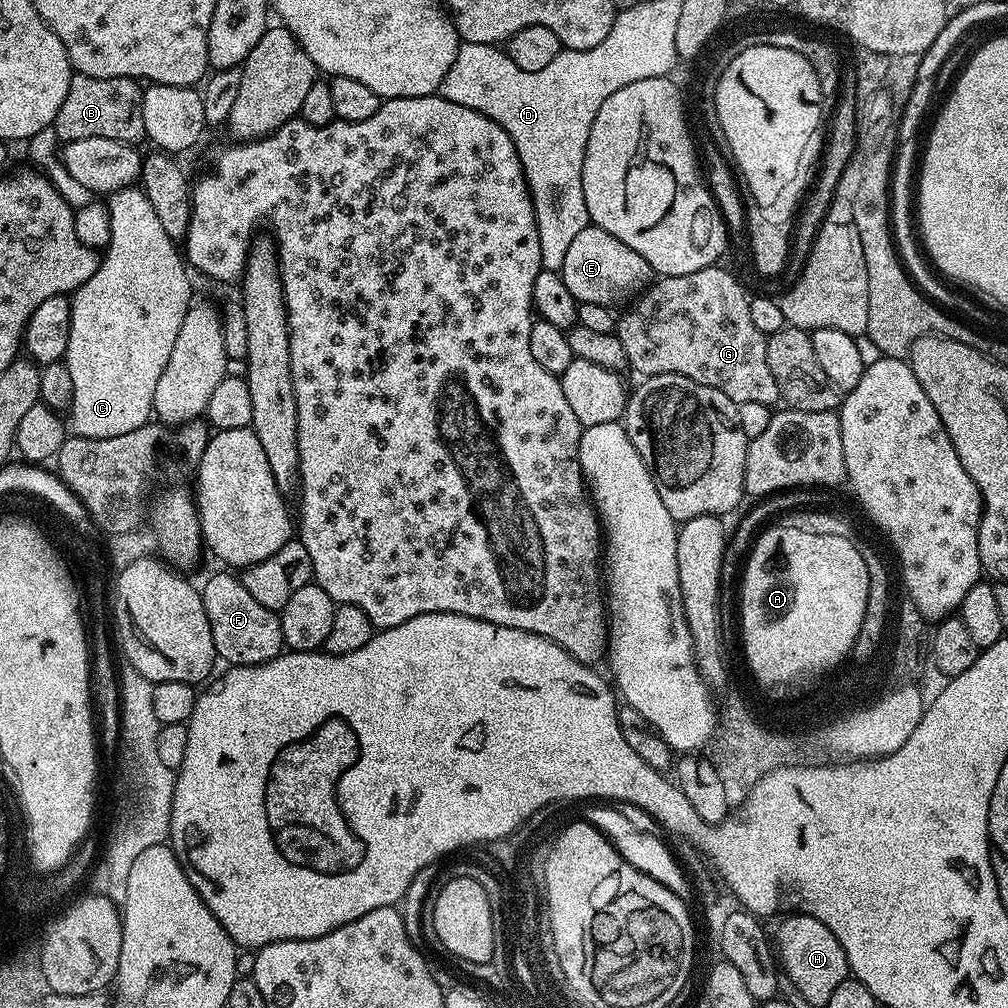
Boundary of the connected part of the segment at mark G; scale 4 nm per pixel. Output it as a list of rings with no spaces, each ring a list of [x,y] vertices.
[[[720,267],[694,270],[694,274],[681,276],[660,276],[631,305],[633,308],[617,319],[615,334],[622,342],[622,350],[626,350],[626,361],[630,368],[632,364],[634,371],[641,372],[641,377],[682,374],[694,382],[702,382],[702,386],[722,390],[722,394],[726,394],[726,398],[738,406],[758,402],[772,408],[779,405],[781,399],[778,382],[774,382],[774,374],[770,371],[770,362],[766,362],[768,342],[765,333],[750,322],[749,293],[744,293],[743,286]]]

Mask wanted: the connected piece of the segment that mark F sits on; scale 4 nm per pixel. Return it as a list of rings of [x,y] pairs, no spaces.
[[[220,570],[202,584],[206,618],[210,618],[210,634],[214,634],[214,650],[225,665],[261,664],[281,655],[285,647],[282,626],[277,613],[261,606],[242,586],[239,575]]]

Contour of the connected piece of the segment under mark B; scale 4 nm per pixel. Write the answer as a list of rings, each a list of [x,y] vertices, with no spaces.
[[[73,75],[70,90],[56,115],[54,133],[60,142],[78,138],[114,138],[123,144],[135,145],[143,141],[141,85],[133,77],[94,78],[93,76]]]

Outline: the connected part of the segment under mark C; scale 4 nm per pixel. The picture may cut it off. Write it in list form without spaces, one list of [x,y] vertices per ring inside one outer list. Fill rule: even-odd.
[[[143,187],[120,188],[107,197],[106,207],[110,214],[110,242],[96,273],[71,297],[72,321],[66,357],[70,379],[74,382],[70,428],[75,435],[91,440],[130,434],[149,423],[153,415],[154,386],[158,386],[158,378],[162,378],[162,370],[170,362],[174,338],[178,338],[182,318],[193,299],[189,269],[177,245],[162,230]]]

